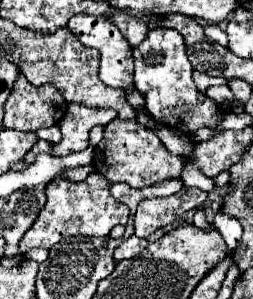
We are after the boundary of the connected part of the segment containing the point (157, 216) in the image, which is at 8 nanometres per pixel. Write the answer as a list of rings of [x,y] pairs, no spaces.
[[[182,188],[178,194],[166,198],[142,200],[134,216],[134,234],[138,238],[148,238],[158,228],[172,224],[184,212],[194,210],[206,202],[206,192],[198,188]]]

